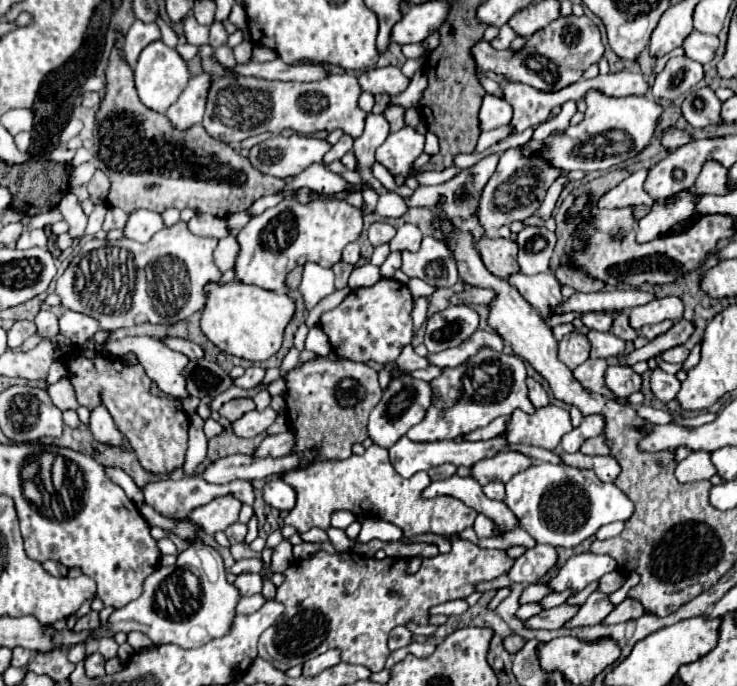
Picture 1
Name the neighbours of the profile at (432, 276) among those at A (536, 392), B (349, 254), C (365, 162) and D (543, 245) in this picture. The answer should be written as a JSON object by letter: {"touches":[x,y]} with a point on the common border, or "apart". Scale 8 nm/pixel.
{"A":"apart","B":"apart","C":"apart","D":"apart"}

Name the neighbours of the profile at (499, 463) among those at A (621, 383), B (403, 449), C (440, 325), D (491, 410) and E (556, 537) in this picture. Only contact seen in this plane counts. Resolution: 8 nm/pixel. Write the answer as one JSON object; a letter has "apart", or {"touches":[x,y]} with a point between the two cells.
{"A":"apart","B":{"touches":[489,457]},"C":"apart","D":"apart","E":{"touches":[517,473]}}

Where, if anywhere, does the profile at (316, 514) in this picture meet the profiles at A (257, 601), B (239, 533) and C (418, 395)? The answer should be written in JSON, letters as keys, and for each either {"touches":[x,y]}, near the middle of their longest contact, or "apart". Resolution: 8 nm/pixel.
{"A":"apart","B":"apart","C":{"touches":[380,446]}}

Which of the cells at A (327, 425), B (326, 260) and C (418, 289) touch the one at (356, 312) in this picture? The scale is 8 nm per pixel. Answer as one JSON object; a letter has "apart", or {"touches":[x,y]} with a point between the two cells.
{"A":{"touches":[351,359]},"B":"apart","C":{"touches":[410,291]}}

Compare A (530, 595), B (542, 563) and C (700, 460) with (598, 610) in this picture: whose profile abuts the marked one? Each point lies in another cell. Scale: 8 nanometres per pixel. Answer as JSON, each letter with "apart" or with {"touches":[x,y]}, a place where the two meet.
{"A":"apart","B":"apart","C":"apart"}

